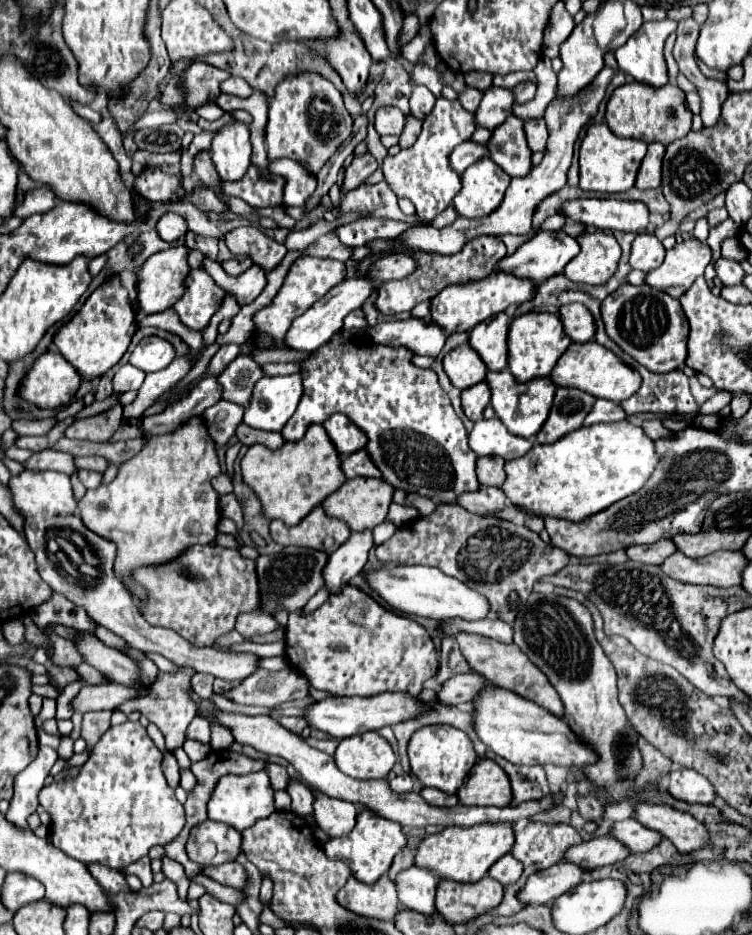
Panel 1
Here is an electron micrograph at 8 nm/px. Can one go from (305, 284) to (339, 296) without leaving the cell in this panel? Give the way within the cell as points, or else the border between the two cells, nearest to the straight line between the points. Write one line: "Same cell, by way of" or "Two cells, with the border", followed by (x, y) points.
Two cells, with the border (286, 335), (289, 328), (293, 325), (294, 319), (302, 316), (315, 302), (323, 298), (329, 290), (332, 290), (343, 280), (346, 280)

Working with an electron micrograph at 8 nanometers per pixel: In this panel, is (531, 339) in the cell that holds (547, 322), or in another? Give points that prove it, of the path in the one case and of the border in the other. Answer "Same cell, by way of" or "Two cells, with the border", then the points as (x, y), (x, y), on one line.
Same cell, by way of (535, 337)

